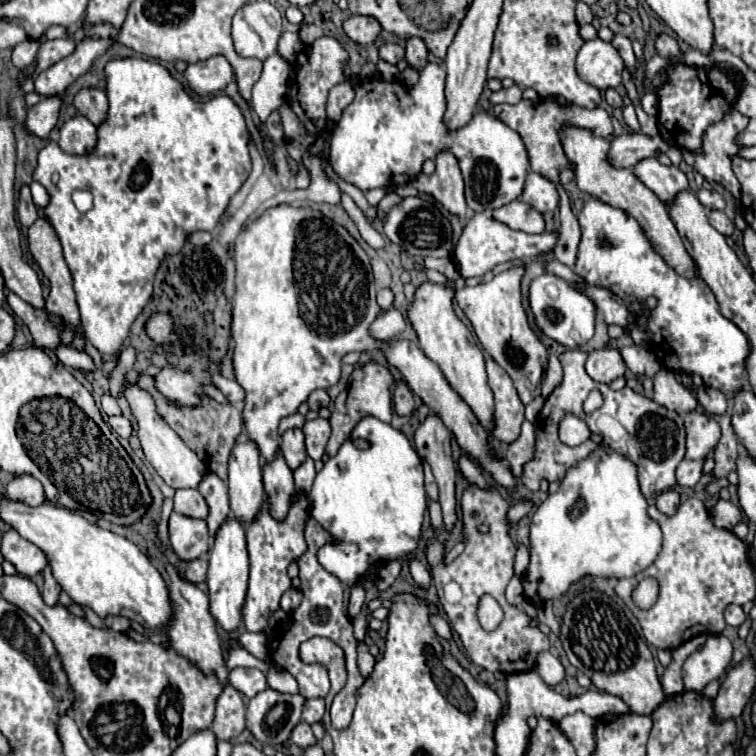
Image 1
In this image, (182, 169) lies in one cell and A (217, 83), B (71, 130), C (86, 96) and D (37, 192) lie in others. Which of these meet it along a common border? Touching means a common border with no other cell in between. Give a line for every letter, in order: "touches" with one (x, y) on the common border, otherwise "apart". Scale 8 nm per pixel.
A: touches (214, 94)
B: touches (83, 154)
C: touches (107, 110)
D: touches (45, 189)

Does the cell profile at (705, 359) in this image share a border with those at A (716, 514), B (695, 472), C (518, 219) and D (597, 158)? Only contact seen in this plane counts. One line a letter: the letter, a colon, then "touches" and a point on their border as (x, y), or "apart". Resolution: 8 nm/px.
A: apart
B: apart
C: apart
D: touches (644, 234)

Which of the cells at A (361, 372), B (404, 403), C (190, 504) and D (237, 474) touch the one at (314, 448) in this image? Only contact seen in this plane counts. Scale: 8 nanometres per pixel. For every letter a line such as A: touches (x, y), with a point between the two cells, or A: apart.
A: touches (329, 436)
B: apart
C: apart
D: apart

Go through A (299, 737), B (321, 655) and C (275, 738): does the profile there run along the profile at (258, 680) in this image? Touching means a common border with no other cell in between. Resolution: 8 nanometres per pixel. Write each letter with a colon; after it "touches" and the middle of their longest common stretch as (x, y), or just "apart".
A: apart
B: apart
C: touches (257, 693)

